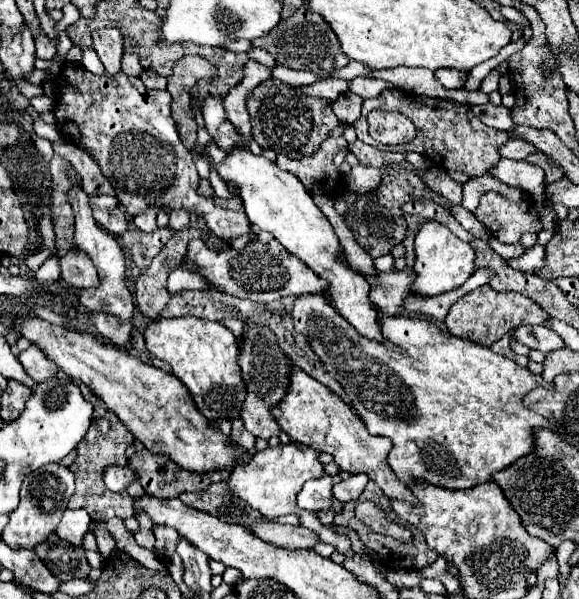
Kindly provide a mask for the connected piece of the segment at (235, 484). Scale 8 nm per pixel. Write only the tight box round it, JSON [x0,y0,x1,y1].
[227,442,325,520]

